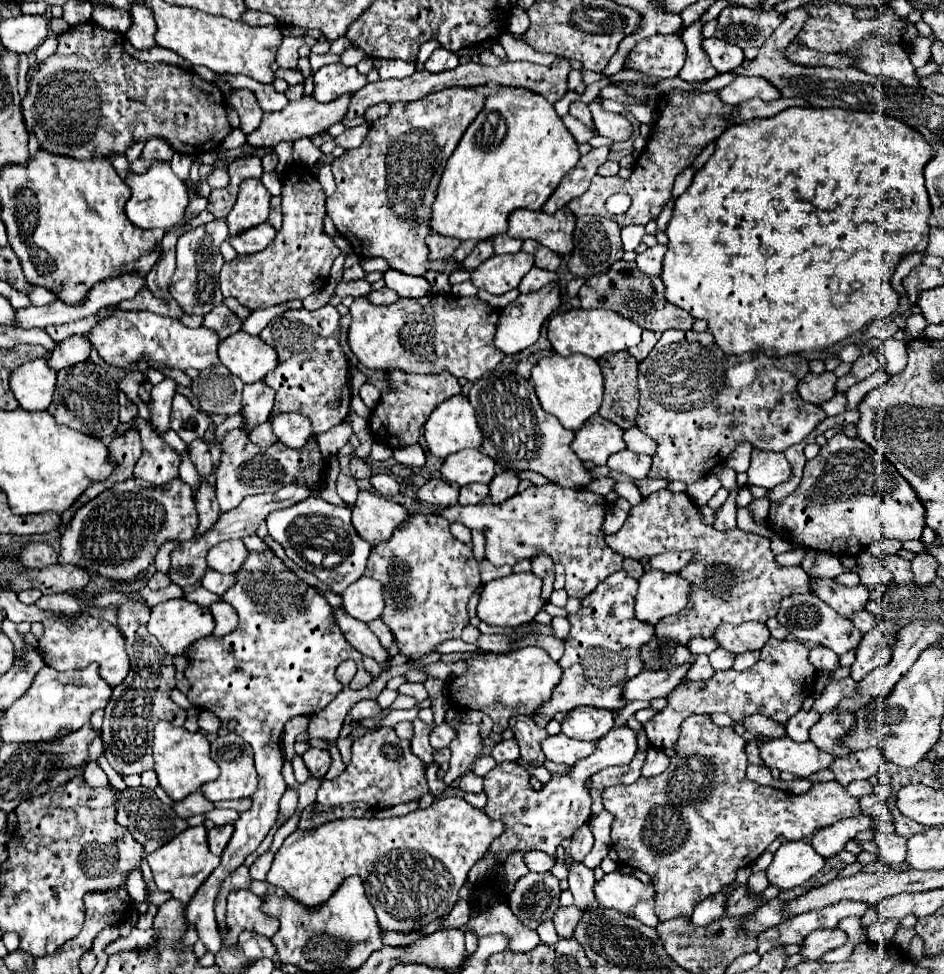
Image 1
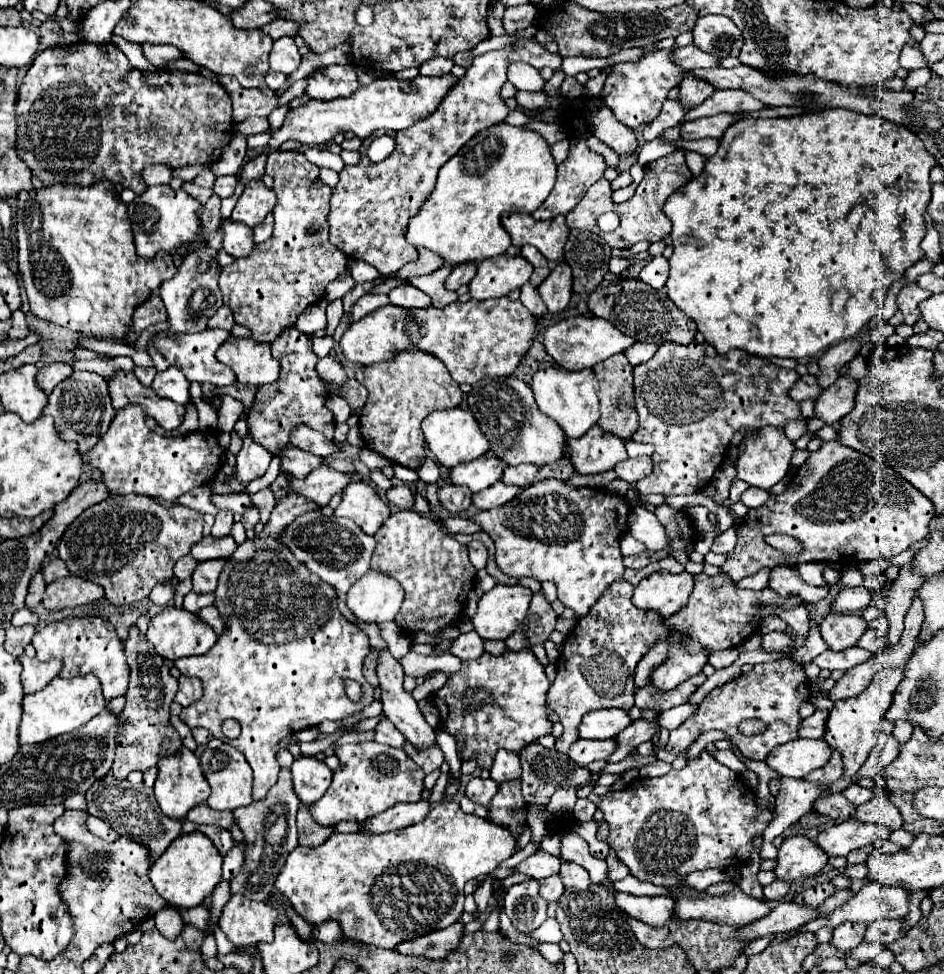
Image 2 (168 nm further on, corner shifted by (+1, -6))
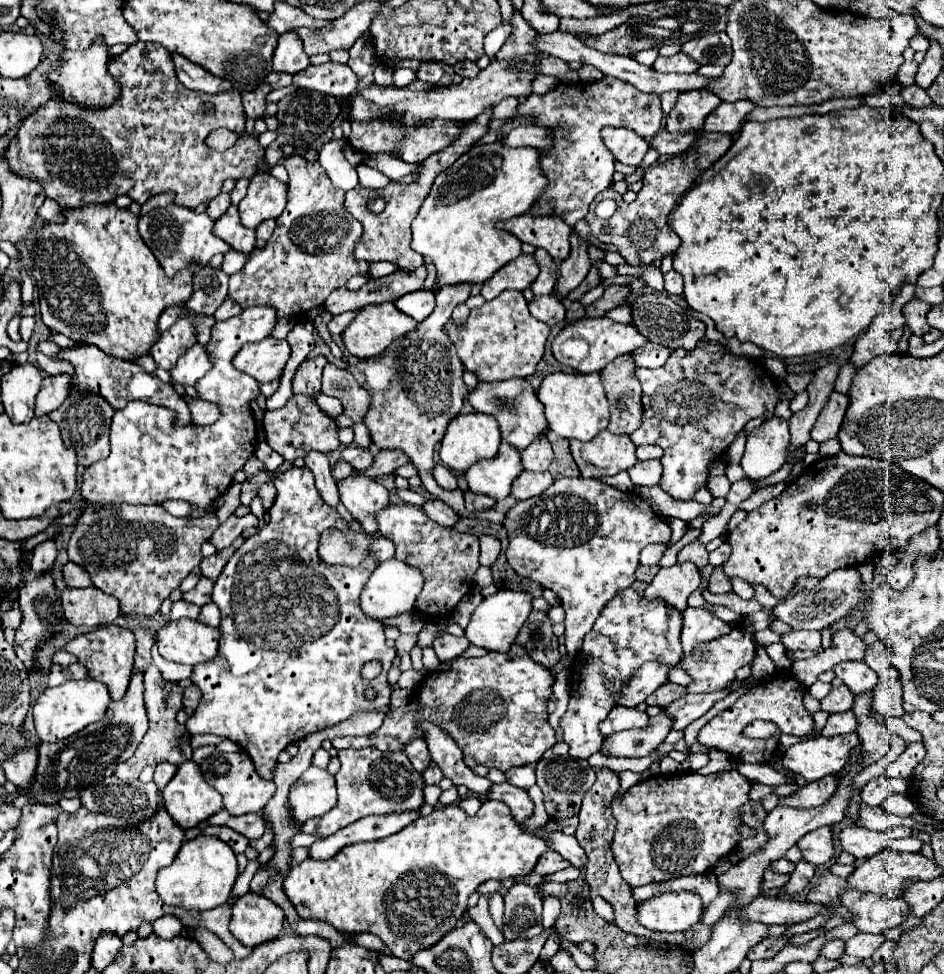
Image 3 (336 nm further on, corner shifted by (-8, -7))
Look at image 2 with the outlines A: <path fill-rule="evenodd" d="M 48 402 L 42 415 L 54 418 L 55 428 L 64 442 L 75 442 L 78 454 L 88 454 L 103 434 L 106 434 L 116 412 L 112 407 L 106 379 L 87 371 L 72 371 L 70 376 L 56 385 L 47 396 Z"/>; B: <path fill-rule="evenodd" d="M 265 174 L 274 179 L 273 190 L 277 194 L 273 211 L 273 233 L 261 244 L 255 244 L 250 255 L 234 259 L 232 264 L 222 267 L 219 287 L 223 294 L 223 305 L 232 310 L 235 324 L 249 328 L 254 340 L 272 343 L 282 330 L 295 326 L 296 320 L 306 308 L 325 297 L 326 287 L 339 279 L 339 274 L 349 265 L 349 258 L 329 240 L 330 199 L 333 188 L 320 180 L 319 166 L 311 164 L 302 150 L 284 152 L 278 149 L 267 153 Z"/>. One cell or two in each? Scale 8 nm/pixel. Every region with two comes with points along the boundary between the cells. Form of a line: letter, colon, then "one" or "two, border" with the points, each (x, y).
A: one
B: one

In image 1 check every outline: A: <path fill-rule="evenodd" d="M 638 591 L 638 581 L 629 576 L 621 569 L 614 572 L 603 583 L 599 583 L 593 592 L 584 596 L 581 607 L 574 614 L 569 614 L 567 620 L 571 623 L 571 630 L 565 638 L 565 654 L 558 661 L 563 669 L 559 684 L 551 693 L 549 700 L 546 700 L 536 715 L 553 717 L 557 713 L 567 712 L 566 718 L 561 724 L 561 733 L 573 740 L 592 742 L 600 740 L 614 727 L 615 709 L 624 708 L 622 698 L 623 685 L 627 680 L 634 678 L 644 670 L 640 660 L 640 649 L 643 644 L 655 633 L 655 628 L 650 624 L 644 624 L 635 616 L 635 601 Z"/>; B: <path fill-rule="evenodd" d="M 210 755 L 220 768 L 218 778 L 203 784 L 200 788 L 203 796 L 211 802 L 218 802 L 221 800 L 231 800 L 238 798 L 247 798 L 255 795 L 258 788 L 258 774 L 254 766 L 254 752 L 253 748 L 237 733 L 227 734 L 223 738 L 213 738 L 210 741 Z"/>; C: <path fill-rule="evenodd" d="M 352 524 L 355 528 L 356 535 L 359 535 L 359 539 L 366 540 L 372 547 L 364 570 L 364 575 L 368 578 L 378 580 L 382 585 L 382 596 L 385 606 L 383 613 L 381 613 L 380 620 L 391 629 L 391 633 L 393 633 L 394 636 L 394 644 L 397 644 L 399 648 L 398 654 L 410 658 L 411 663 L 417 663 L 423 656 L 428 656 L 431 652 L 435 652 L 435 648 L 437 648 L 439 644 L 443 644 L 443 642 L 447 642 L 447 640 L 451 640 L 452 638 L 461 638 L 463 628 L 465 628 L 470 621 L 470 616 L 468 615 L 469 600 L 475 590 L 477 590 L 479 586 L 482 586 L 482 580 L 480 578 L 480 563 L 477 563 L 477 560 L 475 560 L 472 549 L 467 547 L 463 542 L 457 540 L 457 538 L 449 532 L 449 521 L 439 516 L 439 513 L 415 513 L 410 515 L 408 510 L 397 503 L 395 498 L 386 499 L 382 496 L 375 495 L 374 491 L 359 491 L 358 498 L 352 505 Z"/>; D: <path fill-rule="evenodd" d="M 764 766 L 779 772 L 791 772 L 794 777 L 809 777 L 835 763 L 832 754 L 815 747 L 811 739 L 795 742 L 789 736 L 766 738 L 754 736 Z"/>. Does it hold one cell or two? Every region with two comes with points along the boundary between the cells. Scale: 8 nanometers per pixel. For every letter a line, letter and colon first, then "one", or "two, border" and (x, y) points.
A: two, border (613, 711), (604, 707), (581, 704), (573, 707), (567, 713)
B: one
C: two, border (410, 515), (391, 533), (388, 539), (371, 546)
D: one

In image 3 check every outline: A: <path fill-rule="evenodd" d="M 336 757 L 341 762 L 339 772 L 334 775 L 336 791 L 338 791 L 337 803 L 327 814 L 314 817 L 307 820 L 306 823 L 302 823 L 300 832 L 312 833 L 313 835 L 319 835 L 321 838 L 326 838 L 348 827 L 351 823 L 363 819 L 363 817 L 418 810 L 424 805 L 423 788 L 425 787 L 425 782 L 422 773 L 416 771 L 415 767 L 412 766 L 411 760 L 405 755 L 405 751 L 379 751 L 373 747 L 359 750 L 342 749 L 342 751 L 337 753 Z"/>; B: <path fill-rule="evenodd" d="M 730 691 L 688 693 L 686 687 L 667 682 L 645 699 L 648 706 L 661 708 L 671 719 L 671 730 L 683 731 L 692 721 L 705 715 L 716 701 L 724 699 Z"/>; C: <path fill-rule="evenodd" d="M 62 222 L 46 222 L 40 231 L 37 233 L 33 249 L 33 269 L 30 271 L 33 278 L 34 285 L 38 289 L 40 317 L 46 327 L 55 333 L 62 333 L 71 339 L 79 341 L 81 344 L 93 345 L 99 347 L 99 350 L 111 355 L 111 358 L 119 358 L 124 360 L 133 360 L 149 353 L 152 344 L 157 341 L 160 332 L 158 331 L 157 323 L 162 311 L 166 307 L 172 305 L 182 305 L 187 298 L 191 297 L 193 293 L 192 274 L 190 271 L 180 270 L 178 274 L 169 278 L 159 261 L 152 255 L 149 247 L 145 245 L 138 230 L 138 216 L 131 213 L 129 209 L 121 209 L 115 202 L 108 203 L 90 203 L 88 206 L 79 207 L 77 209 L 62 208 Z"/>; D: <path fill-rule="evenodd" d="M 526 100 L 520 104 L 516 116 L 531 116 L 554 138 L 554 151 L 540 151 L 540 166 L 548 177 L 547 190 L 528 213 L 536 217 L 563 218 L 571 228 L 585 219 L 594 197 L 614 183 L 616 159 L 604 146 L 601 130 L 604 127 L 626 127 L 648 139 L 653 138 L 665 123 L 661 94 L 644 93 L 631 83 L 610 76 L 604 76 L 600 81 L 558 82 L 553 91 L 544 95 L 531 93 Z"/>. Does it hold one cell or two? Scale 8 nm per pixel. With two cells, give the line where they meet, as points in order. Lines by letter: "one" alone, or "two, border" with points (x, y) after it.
A: one
B: two, border (689, 693), (684, 694), (661, 709)
C: one
D: one

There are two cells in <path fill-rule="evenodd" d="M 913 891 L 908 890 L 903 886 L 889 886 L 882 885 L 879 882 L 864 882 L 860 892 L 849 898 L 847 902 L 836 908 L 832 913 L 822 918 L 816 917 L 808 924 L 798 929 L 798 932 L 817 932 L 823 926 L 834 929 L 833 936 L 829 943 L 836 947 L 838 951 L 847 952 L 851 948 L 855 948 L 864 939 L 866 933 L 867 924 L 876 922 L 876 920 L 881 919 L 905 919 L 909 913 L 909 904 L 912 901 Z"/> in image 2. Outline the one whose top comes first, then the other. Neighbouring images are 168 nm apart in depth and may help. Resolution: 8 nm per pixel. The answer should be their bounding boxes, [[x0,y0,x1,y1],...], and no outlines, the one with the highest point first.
[[798,881,913,933],[829,921,867,952]]

